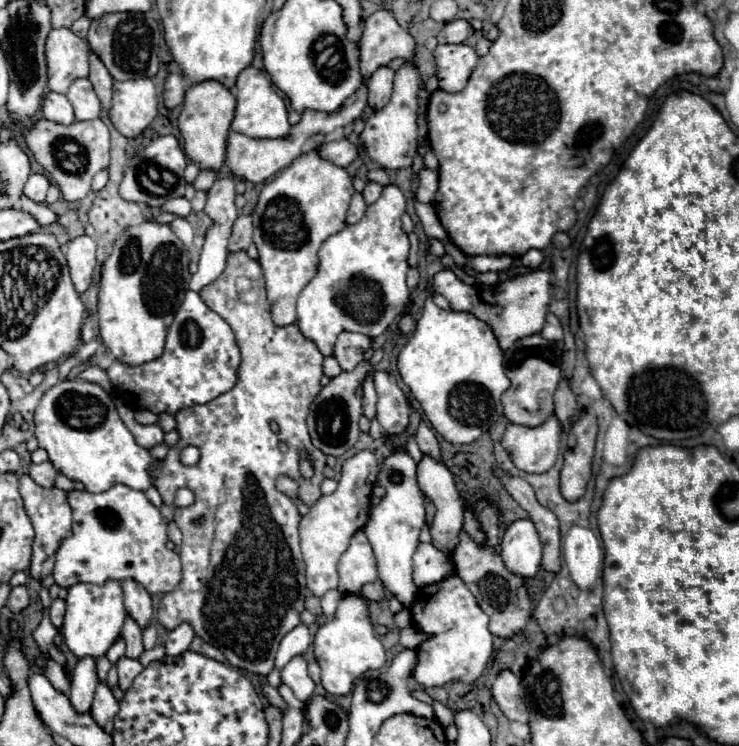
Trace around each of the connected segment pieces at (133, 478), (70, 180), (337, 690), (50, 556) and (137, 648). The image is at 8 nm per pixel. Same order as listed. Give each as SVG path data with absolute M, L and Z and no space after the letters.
M65 380L45 392L35 410L35 438L47 450L53 466L71 480L83 482L89 492L105 492L115 484L145 492L151 486L147 474L151 454L139 446L123 424L109 392L85 380Z
M41 118L35 124L23 128L23 140L33 152L35 162L43 166L51 180L61 188L63 198L69 202L85 198L91 190L93 176L109 164L109 130L99 118L89 122L75 122L69 126Z
M346 594L330 622L319 626L315 634L315 658L321 666L321 684L327 694L349 694L355 680L367 670L379 669L387 664L387 652L372 625L370 614L363 598L355 594Z
M29 474L21 476L21 496L25 500L25 512L35 528L35 542L33 542L33 558L31 558L31 576L37 580L43 580L47 574L53 572L55 564L55 552L59 548L59 542L71 534L71 508L65 500L65 492L57 488L43 488L31 480Z
M127 614L125 616L125 624L121 628L121 636L127 644L127 654L129 658L139 658L139 654L143 652L143 630L139 628L139 624L135 624L135 620Z

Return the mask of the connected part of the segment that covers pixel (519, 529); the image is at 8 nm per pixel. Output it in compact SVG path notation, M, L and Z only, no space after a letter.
M515 520L505 530L501 538L501 558L511 572L523 578L537 574L541 564L541 540L531 520Z

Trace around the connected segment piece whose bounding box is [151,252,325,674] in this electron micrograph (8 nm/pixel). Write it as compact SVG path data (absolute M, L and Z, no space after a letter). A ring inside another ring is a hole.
M233 252L227 258L227 268L219 276L219 280L205 286L199 294L201 300L213 312L223 316L223 320L227 320L227 324L231 326L243 362L239 366L239 382L233 390L217 396L207 404L183 408L175 414L179 442L169 448L163 460L155 460L155 464L151 466L153 486L159 490L167 506L173 506L177 488L189 488L195 492L193 506L175 508L175 524L183 532L179 554L183 580L173 592L163 596L157 618L167 630L187 620L197 636L225 654L229 664L257 674L269 674L281 638L299 624L299 614L303 610L307 594L305 564L299 550L297 532L301 516L295 502L287 494L279 492L275 488L275 482L279 476L293 478L299 484L297 498L307 506L313 506L321 496L319 484L323 482L325 454L311 444L305 418L311 402L321 392L319 380L323 376L323 354L313 340L301 334L297 324L277 326L271 320L261 264L257 258L249 258L247 252ZM189 444L201 450L201 460L197 466L183 466L179 462L179 452ZM281 444L285 444L289 450L281 450ZM303 452L315 468L315 474L309 480L303 478L299 470ZM195 518L203 518L203 522L193 524Z

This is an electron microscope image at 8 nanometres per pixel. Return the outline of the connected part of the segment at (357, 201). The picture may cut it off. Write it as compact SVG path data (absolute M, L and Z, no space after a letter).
M355 192L351 198L351 204L349 204L349 210L347 210L347 224L355 224L357 220L361 220L361 216L365 214L365 208L367 208L367 204L365 204L363 196L359 192Z

